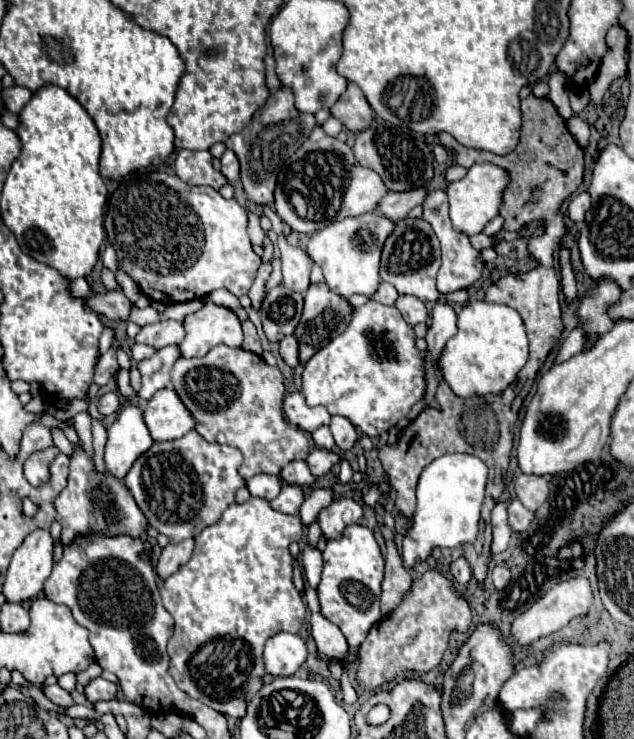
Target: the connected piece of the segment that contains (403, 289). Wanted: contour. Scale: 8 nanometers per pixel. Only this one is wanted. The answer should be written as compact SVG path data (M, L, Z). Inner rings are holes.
M402 219L396 223L396 229L386 239L382 249L382 281L396 287L400 295L414 295L422 301L436 303L442 293L436 289L436 273L440 269L440 245L432 227L424 219Z

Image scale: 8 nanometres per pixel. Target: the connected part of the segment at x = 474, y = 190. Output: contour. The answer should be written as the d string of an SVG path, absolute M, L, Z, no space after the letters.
M476 163L468 169L466 177L448 185L448 201L450 201L450 219L456 231L466 235L482 233L482 229L498 215L498 207L502 205L502 191L506 189L508 175L502 167L494 163Z

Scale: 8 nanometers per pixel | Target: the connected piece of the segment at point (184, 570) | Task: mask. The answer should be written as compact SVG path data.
M250 497L242 505L232 503L218 523L206 527L196 537L192 559L170 575L160 589L164 607L174 617L174 633L168 641L168 671L186 695L202 701L218 713L234 719L244 717L248 691L250 697L254 697L262 687L262 677L266 675L262 661L266 639L280 631L298 633L306 615L300 591L292 583L292 555L288 551L288 545L302 537L304 525L298 515L274 511L266 499L258 497Z

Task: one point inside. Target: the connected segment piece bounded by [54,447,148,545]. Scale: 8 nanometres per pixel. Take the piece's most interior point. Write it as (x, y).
(92, 502)

